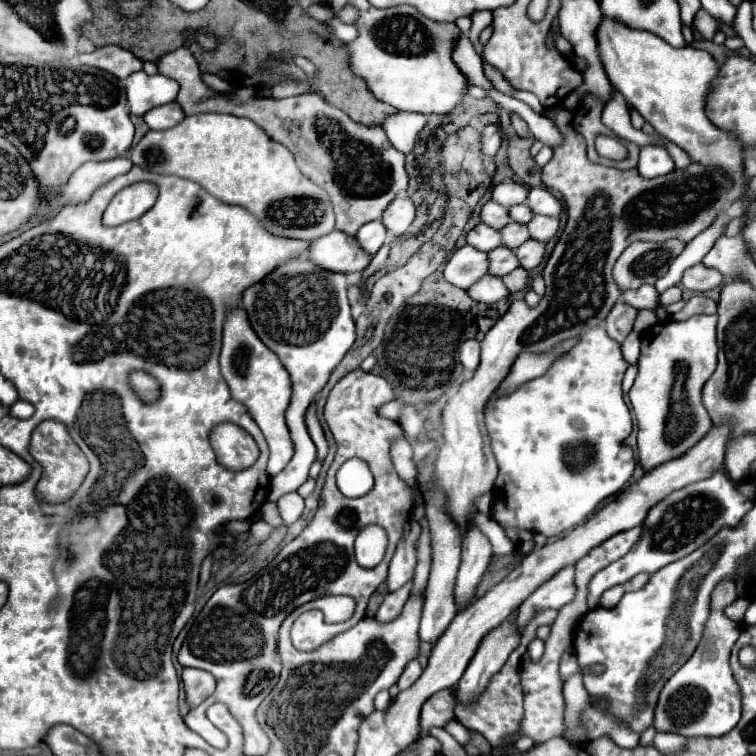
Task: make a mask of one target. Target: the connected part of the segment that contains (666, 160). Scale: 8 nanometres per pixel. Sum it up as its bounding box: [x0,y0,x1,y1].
[638,146,674,178]

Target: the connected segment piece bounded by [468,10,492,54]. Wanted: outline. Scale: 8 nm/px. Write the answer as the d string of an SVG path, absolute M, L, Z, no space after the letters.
M490 10L474 12L470 18L472 18L472 28L470 28L470 32L468 32L468 38L472 40L472 44L476 46L476 50L478 50L478 54L480 54L480 52L482 52L482 46L480 46L480 42L478 42L478 36L480 36L480 32L482 32L486 26L492 24L492 12L490 12Z

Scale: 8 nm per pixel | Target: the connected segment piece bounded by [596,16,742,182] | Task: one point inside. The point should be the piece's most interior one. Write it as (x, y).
(667, 85)

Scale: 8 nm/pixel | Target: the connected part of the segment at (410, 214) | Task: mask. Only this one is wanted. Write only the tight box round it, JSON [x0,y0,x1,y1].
[382,198,414,236]

